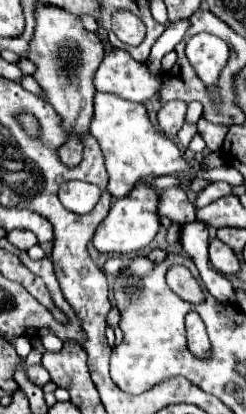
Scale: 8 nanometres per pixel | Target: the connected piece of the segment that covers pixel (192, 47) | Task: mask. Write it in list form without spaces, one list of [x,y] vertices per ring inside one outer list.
[[[196,34],[187,42],[185,53],[198,76],[208,86],[208,90],[216,92],[214,84],[228,58],[226,42],[210,34]]]

